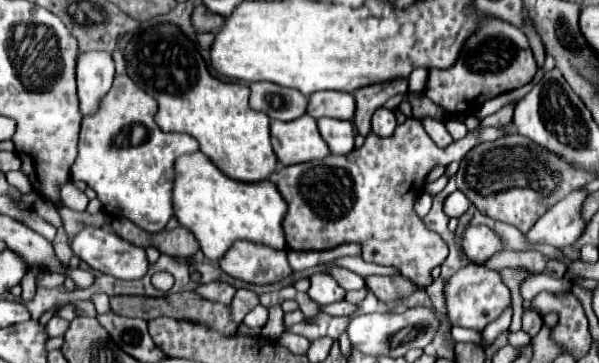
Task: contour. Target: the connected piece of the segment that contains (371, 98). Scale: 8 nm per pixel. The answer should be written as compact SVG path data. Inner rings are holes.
M398 77L382 83L372 83L366 87L360 87L354 91L356 99L356 115L354 115L354 125L360 135L370 133L370 119L378 107L382 107L392 95L406 95L408 91L408 79Z

